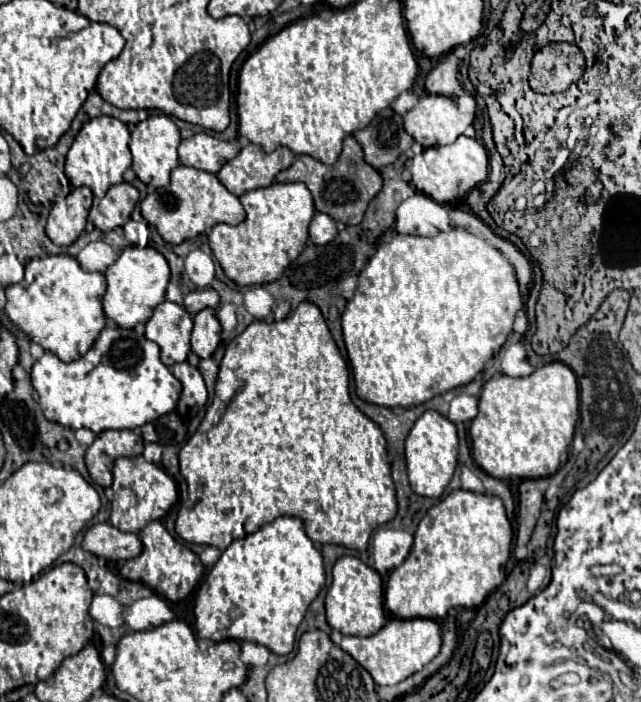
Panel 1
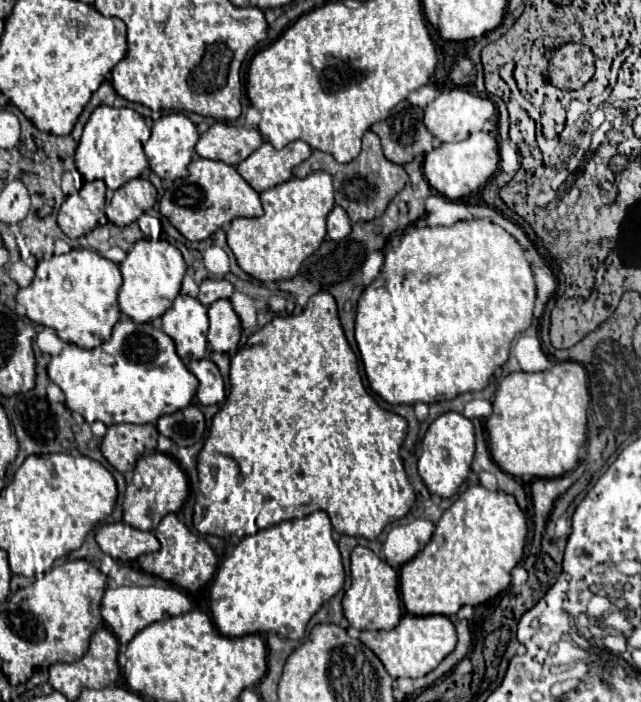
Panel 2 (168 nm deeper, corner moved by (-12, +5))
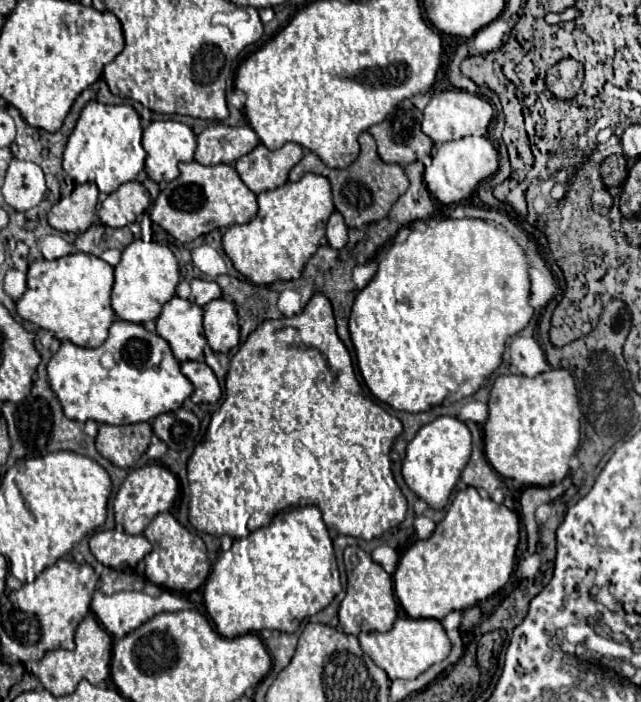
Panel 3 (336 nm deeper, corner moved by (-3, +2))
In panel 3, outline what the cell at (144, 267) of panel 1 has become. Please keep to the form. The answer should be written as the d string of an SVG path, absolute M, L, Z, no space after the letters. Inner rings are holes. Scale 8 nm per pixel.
M135 240L131 242L121 256L121 262L115 266L115 286L111 292L111 306L121 320L143 324L155 320L161 314L161 308L167 300L175 296L179 282L179 264L175 254L157 242Z

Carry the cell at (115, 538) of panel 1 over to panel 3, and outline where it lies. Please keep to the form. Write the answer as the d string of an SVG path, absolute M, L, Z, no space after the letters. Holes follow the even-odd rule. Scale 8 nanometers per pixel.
M123 528L93 534L89 548L93 556L107 568L133 568L151 552L151 544L143 534L131 536Z

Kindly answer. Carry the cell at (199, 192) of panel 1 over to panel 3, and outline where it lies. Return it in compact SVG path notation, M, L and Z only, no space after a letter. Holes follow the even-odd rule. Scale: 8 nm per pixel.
M181 162L181 174L161 190L151 208L151 220L167 230L179 242L191 242L197 236L233 224L247 224L257 216L257 196L245 186L237 170L229 164L203 166L199 162Z

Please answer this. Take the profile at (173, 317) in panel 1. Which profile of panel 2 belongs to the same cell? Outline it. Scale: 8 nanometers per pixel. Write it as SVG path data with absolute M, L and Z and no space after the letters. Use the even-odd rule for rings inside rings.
M178 295L172 307L162 315L162 331L174 339L176 353L182 361L202 359L206 355L208 317L198 299Z

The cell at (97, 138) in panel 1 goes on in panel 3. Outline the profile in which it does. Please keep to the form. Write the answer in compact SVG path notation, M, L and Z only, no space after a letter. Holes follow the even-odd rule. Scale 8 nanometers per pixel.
M91 100L81 110L81 116L67 140L63 152L63 170L75 184L95 182L105 194L115 192L121 184L133 182L145 168L147 152L141 146L141 118L129 104L101 104Z

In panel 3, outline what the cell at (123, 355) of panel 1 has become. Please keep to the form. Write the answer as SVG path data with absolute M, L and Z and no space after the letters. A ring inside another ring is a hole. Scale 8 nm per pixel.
M115 320L109 328L109 338L99 348L81 348L73 342L63 342L57 354L47 364L49 384L57 398L61 400L61 406L65 410L65 416L71 420L87 422L95 420L99 424L137 424L137 422L149 422L155 416L163 412L173 412L175 408L181 408L183 400L193 394L193 384L189 378L181 372L179 362L175 360L169 344L155 332L145 330L141 324ZM113 352L117 366L107 370L101 366L101 354Z

